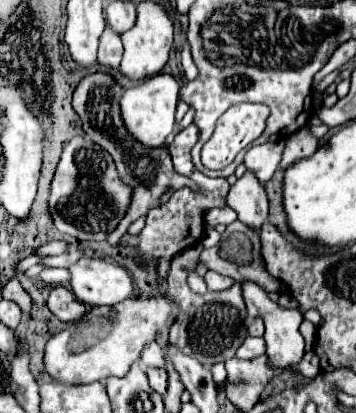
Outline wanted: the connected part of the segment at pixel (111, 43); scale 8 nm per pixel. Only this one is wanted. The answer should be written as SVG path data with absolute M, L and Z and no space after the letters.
M105 23L105 31L99 39L99 47L97 59L101 67L107 69L115 69L121 63L121 55L123 55L123 45L121 45L121 37L119 33L115 33L111 29L109 23Z

